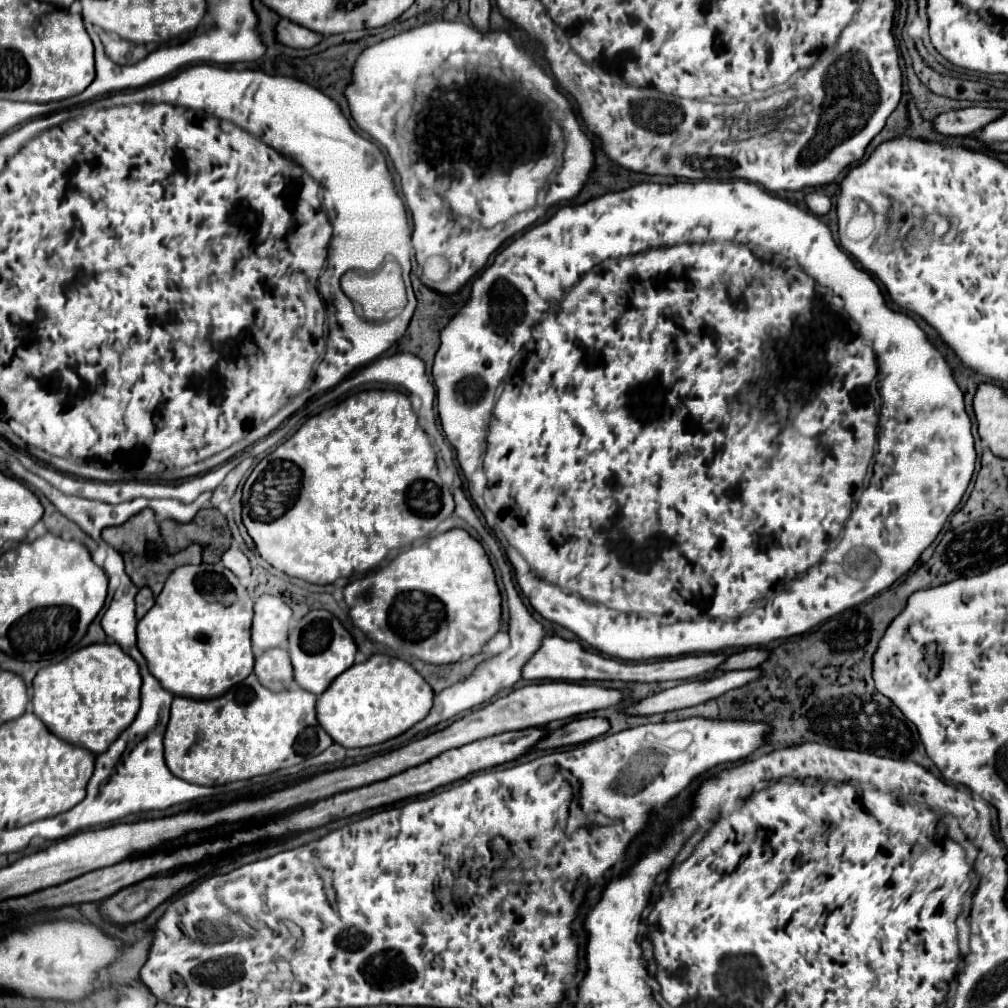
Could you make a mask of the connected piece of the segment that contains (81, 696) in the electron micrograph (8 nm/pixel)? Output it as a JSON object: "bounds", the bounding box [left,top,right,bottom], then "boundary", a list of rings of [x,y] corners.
{"bounds":[32,643,140,755],"boundary":[[[94,643],[38,671],[34,677],[32,713],[56,737],[98,755],[136,719],[140,709],[140,685],[138,665],[130,655],[116,643]]]}

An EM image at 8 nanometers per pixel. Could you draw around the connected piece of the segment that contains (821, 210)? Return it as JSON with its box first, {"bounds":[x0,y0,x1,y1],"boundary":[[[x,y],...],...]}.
{"bounds":[804,193,830,215],"boundary":[[[808,193],[804,201],[814,215],[826,215],[830,211],[830,199],[822,193]]]}

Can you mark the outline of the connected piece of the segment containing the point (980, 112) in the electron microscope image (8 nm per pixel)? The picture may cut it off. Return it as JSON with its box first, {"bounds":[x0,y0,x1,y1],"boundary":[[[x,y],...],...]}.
{"bounds":[934,107,1006,135],"boundary":[[[970,107],[960,111],[948,111],[946,115],[938,115],[934,121],[934,129],[944,135],[970,135],[984,129],[988,123],[1002,117],[1006,109],[998,107]]]}

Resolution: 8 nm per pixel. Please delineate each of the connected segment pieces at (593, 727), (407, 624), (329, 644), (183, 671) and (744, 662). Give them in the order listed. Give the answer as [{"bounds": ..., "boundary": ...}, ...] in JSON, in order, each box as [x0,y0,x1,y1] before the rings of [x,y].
[{"bounds":[536,717,610,749],"boundary":[[[584,717],[584,719],[574,719],[568,725],[550,731],[538,745],[536,749],[558,749],[566,745],[580,745],[586,741],[592,741],[604,733],[608,733],[610,721],[604,717]]]},{"bounds":[344,529,500,665],"boundary":[[[450,529],[428,537],[422,545],[400,553],[386,569],[360,577],[346,585],[344,601],[358,629],[374,643],[384,643],[394,651],[412,655],[424,663],[444,665],[480,653],[482,645],[500,627],[500,591],[494,569],[484,547],[464,529]]]},{"bounds":[288,609,356,695],"boundary":[[[312,609],[296,623],[288,637],[288,649],[294,669],[294,681],[314,695],[324,693],[342,671],[352,667],[356,655],[356,643],[352,635],[340,625],[338,617],[334,617],[326,609]]]},{"bounds":[138,565,254,699],"boundary":[[[182,565],[166,579],[154,607],[138,621],[138,647],[152,675],[174,695],[212,699],[252,673],[250,647],[254,599],[236,575],[220,565]]]},{"bounds":[720,649,770,669],"boundary":[[[744,649],[744,651],[738,651],[738,653],[730,655],[728,661],[720,665],[720,669],[750,669],[750,667],[758,667],[760,663],[764,663],[764,659],[768,659],[768,655],[770,655],[768,649]]]}]

